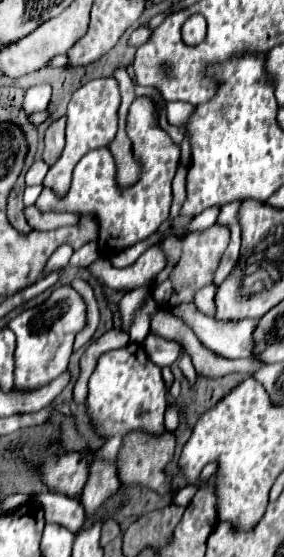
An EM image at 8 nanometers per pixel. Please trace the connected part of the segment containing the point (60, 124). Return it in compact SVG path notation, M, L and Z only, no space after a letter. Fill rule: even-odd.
M66 116L60 120L54 120L44 132L42 160L48 166L52 166L52 162L56 162L56 158L60 158L60 150L64 150L64 126L66 126Z

